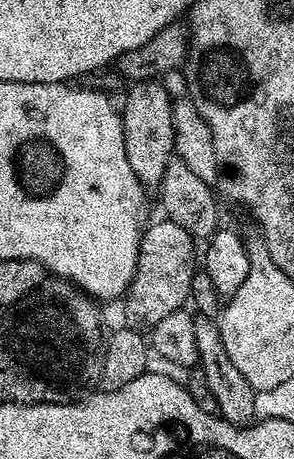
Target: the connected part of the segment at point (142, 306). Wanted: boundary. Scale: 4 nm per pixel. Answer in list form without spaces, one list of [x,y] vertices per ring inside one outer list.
[[[159,218],[142,231],[135,272],[123,297],[124,323],[128,327],[152,330],[167,315],[190,303],[191,278],[199,268],[199,256],[193,253],[193,245],[193,236],[166,218]]]

